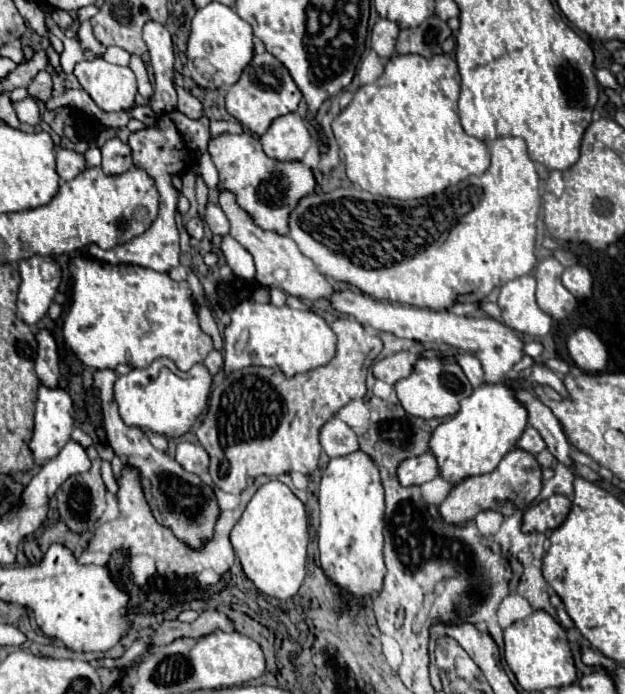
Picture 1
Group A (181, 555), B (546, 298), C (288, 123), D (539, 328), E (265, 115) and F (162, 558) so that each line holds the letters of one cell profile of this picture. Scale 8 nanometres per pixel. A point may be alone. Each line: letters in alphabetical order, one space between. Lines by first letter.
A F
B
C
D
E

